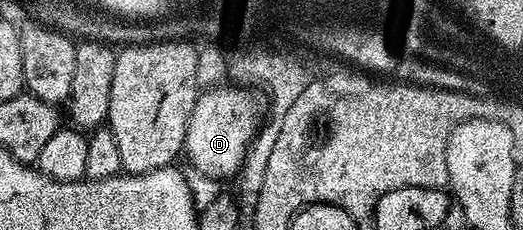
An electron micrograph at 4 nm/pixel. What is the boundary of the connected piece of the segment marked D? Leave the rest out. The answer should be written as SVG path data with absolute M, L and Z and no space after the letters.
M219 84L203 89L199 93L196 104L192 108L190 123L186 125L185 157L190 157L193 169L199 174L205 174L207 178L223 180L233 179L238 174L250 143L258 134L260 119L258 120L258 102L249 89L235 84Z

